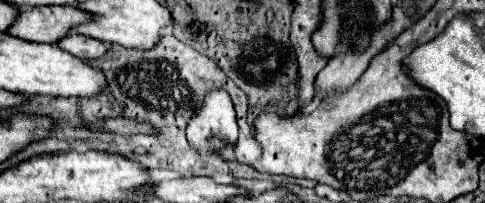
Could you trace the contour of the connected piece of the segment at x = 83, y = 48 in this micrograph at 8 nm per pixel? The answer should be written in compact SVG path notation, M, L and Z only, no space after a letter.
M68 35L64 37L60 43L58 43L60 49L80 57L80 59L98 59L98 57L104 57L106 51L108 51L108 43L104 41L98 41L98 39L92 39L92 37L84 37L84 35Z

